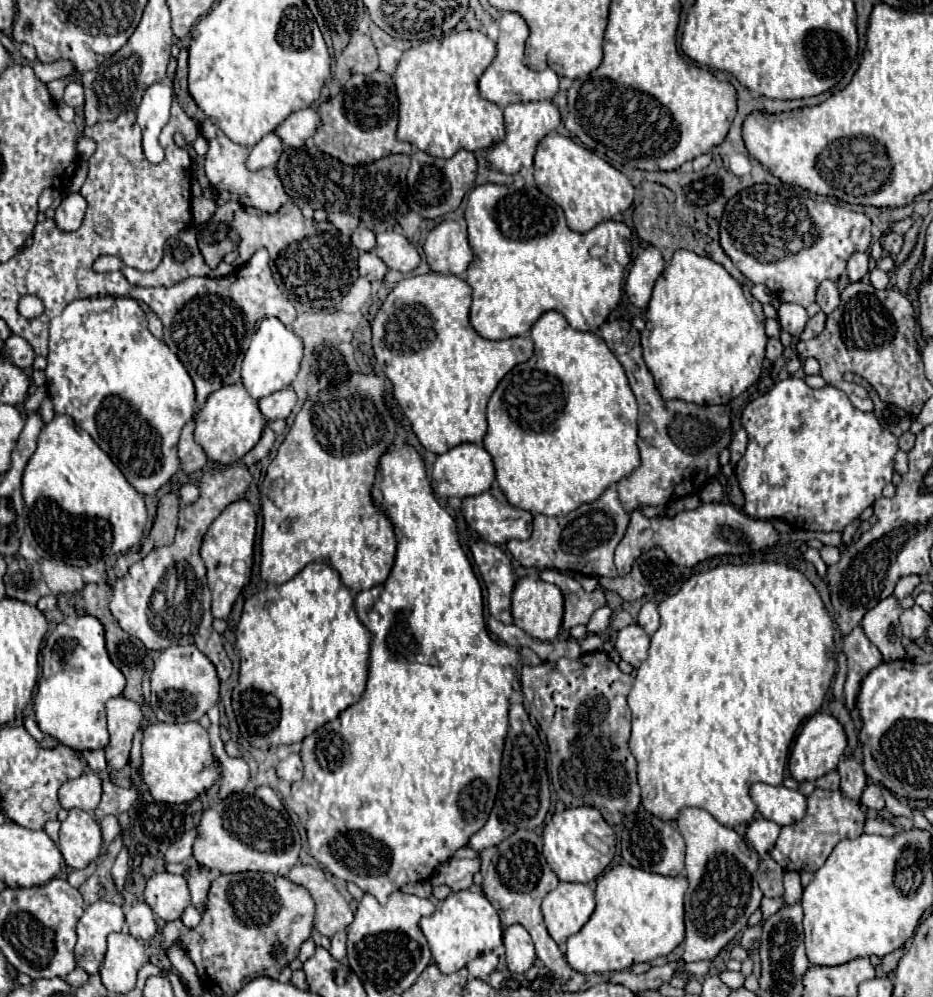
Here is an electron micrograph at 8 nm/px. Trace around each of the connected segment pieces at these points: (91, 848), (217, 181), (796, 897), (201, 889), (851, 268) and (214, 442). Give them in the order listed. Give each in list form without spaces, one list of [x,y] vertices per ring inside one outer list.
[[[71,809],[69,817],[61,823],[61,839],[59,839],[59,849],[61,849],[61,855],[65,857],[65,863],[71,869],[85,869],[91,861],[99,857],[101,845],[103,845],[101,829],[95,823],[95,819],[91,819],[91,815],[81,809]]]
[[[221,131],[215,139],[209,141],[209,151],[205,155],[205,175],[209,183],[217,189],[217,195],[223,201],[239,201],[241,205],[249,205],[261,209],[265,213],[275,213],[281,205],[289,201],[289,195],[283,189],[281,177],[277,175],[275,167],[267,167],[261,171],[249,171],[245,161],[249,157],[249,149],[231,143]]]
[[[789,871],[785,873],[785,893],[783,893],[783,899],[785,899],[785,905],[783,907],[789,907],[789,905],[797,905],[801,901],[801,883],[799,883],[799,873],[795,871]]]
[[[191,863],[187,881],[189,881],[189,891],[191,891],[191,903],[197,907],[199,913],[203,913],[203,909],[207,905],[207,891],[211,885],[209,871],[197,863]]]
[[[853,253],[849,263],[847,263],[847,271],[845,277],[849,281],[859,281],[869,273],[869,255],[867,253]]]
[[[241,383],[215,391],[197,415],[195,441],[205,449],[207,457],[217,465],[233,465],[255,447],[265,427],[265,417],[257,407],[257,401],[247,393]]]

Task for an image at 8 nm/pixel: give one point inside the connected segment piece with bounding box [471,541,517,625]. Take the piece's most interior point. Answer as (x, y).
(494, 565)

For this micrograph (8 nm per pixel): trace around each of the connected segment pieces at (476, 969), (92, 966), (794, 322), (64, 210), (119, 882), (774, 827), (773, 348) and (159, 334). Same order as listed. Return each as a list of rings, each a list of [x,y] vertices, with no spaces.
[[[487,953],[487,955],[481,955],[477,959],[473,959],[467,969],[471,973],[471,977],[477,977],[477,979],[483,979],[487,981],[489,979],[489,973],[497,967],[499,963],[499,955],[497,953]]]
[[[97,901],[89,905],[77,925],[79,935],[79,941],[75,945],[77,965],[83,967],[89,975],[97,973],[105,957],[107,935],[113,931],[123,931],[123,925],[125,913],[121,905],[109,901]]]
[[[781,303],[779,307],[779,323],[781,323],[781,329],[791,333],[793,337],[799,337],[801,331],[805,329],[809,321],[809,315],[805,311],[805,307],[797,305],[797,303]]]
[[[71,193],[61,201],[61,205],[55,211],[55,223],[63,231],[75,231],[87,211],[87,201],[79,193]]]
[[[123,849],[115,863],[113,863],[113,879],[115,879],[115,885],[117,885],[117,891],[121,891],[123,883],[125,883],[125,877],[127,877],[127,869],[129,869],[130,857],[127,855],[127,849]]]
[[[757,817],[749,823],[745,837],[759,855],[765,855],[775,847],[779,833],[781,833],[781,827],[777,823],[763,819],[763,817]]]
[[[769,339],[769,343],[767,343],[767,359],[769,359],[771,363],[775,363],[775,361],[781,357],[781,353],[783,353],[781,341],[779,341],[779,339]]]
[[[147,311],[147,321],[149,321],[149,331],[151,331],[157,339],[163,339],[163,325],[161,325],[159,317],[157,317],[153,311]]]

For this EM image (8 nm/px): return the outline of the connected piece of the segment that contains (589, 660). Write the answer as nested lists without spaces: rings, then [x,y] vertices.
[[[605,651],[583,653],[577,659],[563,657],[537,667],[525,665],[521,671],[523,695],[529,709],[535,709],[539,729],[547,737],[551,781],[557,797],[567,807],[597,807],[609,825],[623,823],[641,801],[637,763],[629,751],[631,711],[625,699],[631,685],[633,675],[623,673]]]

